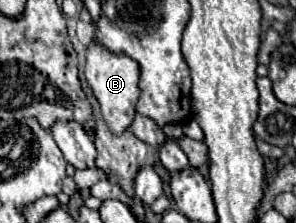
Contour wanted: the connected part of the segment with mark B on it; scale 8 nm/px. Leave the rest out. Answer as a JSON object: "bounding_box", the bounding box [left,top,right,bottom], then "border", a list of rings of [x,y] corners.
{"bounding_box":[84,40,140,136],"border":[[[92,40],[92,44],[88,46],[88,52],[86,52],[84,76],[86,76],[86,82],[88,82],[90,90],[92,90],[92,94],[96,96],[96,100],[100,104],[102,118],[108,124],[110,132],[114,136],[122,134],[132,124],[132,120],[136,116],[134,106],[136,106],[138,98],[140,98],[140,90],[138,90],[140,70],[138,70],[138,64],[128,56],[110,54],[106,48],[102,48],[98,42]]]}

